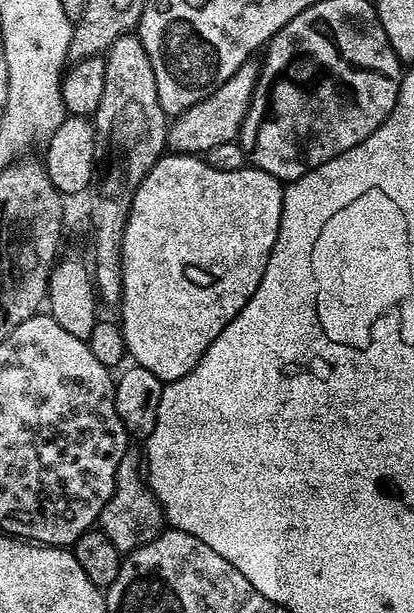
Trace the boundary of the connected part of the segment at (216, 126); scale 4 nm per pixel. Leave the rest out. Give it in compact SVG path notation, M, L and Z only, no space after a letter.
M258 59L246 60L237 70L237 74L233 74L233 78L229 78L229 82L225 82L220 88L213 90L213 94L209 94L209 98L197 102L189 110L180 112L178 116L174 117L167 130L166 147L188 154L205 154L209 150L213 150L213 146L221 146L221 142L235 140L240 135L243 119L247 116L251 105L253 90L257 86L259 77L259 65Z

